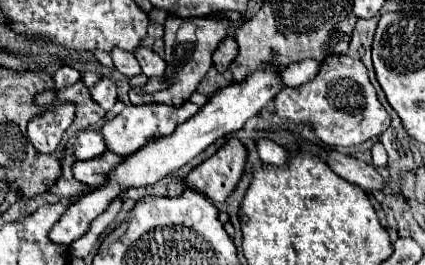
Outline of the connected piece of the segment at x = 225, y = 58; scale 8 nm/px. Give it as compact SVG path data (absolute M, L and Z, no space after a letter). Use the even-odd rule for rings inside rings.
M233 36L225 38L225 40L219 44L219 48L215 50L215 54L213 54L213 64L217 66L217 70L221 70L221 72L227 70L229 64L231 64L231 60L235 58L235 52L237 52L237 44L235 44Z

